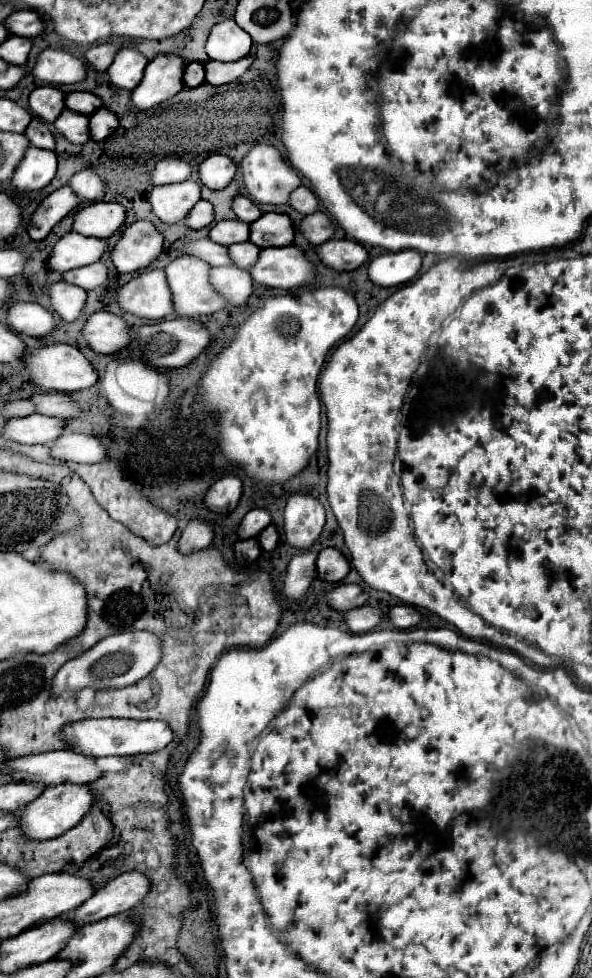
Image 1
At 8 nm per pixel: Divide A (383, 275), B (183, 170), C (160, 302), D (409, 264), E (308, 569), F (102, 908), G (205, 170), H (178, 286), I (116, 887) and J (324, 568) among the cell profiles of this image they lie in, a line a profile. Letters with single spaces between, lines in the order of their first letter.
A D
B
C
E
F I
G
H
J

